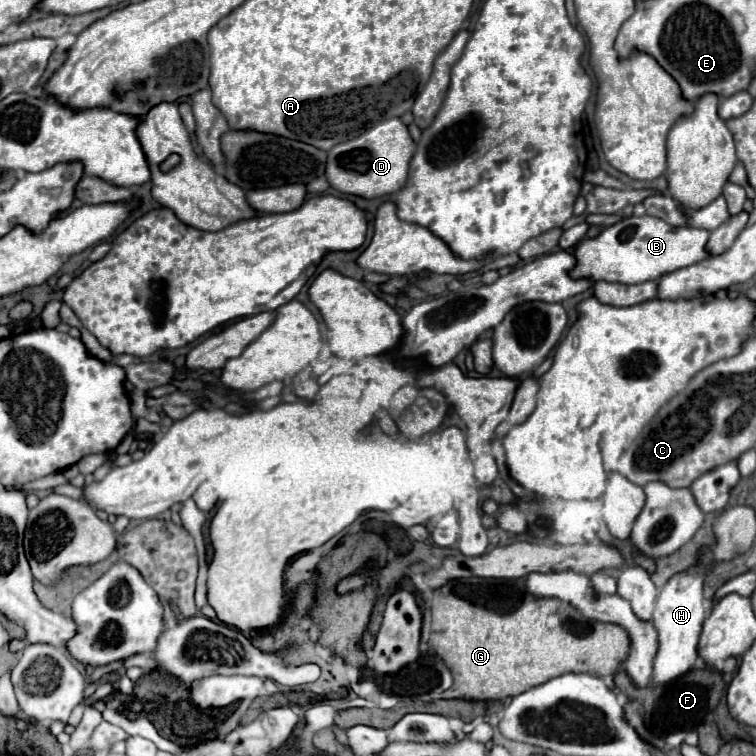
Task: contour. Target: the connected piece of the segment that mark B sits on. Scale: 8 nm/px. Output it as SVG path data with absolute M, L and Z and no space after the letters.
M631 216L625 218L603 232L597 238L585 238L577 244L575 256L577 266L573 268L573 278L591 278L593 282L621 282L621 284L641 284L647 280L657 280L663 274L675 272L689 264L701 262L709 256L705 244L709 240L709 230L691 226L671 226L653 216Z

